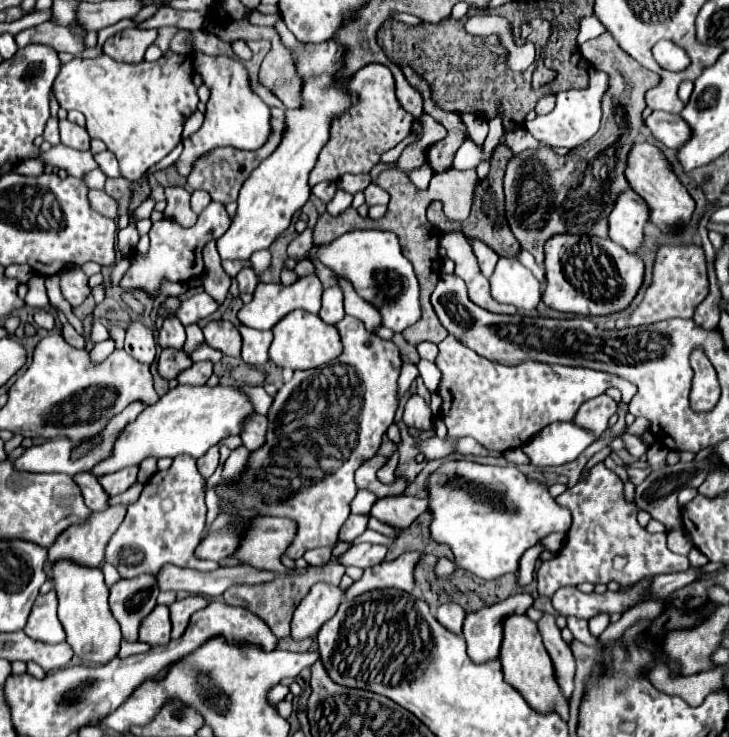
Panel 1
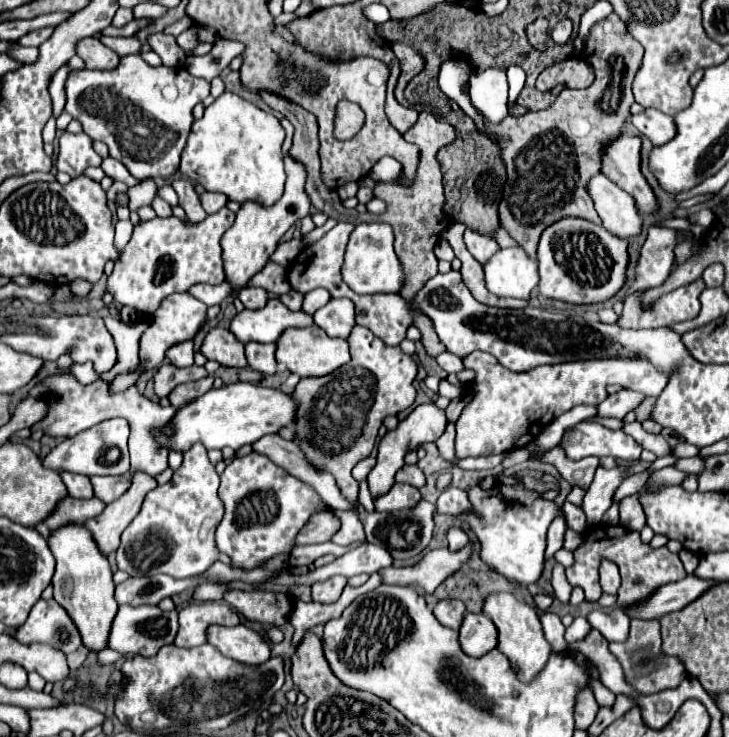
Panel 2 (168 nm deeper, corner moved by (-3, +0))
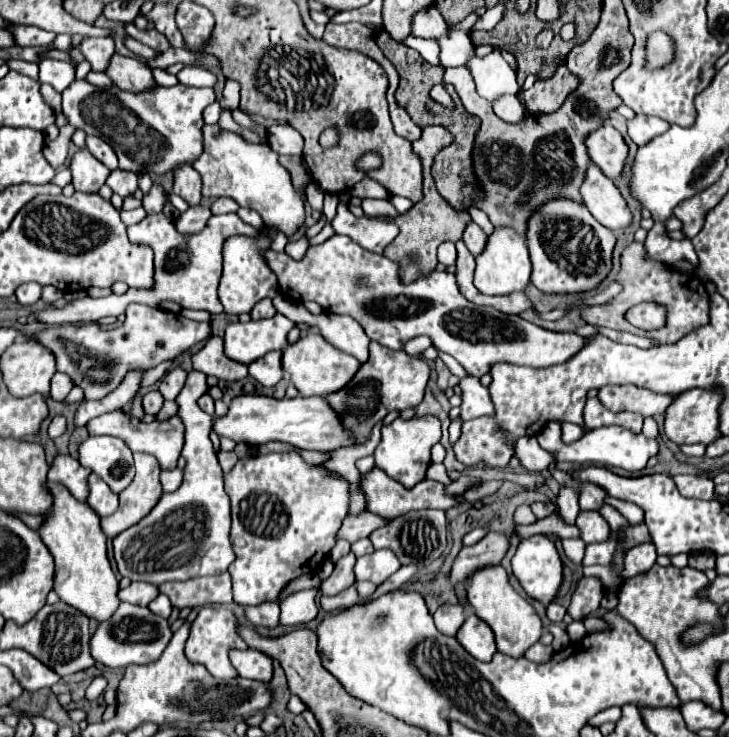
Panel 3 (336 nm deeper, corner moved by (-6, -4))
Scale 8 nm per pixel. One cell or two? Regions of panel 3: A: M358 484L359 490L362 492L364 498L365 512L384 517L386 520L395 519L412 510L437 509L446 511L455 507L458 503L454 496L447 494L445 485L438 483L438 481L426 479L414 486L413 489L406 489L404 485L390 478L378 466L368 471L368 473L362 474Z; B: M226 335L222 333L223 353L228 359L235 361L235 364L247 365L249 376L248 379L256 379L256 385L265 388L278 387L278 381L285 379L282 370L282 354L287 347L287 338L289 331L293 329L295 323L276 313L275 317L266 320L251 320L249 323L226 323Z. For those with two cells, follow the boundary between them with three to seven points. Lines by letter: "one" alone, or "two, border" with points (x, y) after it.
A: one
B: two, border (282, 350), (270, 350), (247, 365)

